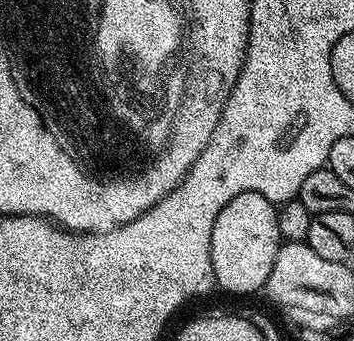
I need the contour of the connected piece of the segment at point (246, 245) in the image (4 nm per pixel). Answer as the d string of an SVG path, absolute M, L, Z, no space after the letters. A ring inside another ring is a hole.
M241 193L236 195L216 215L216 223L212 227L212 267L217 288L226 293L254 293L265 290L266 281L272 271L272 263L276 263L279 247L284 244L278 226L278 210L275 202L259 193Z

